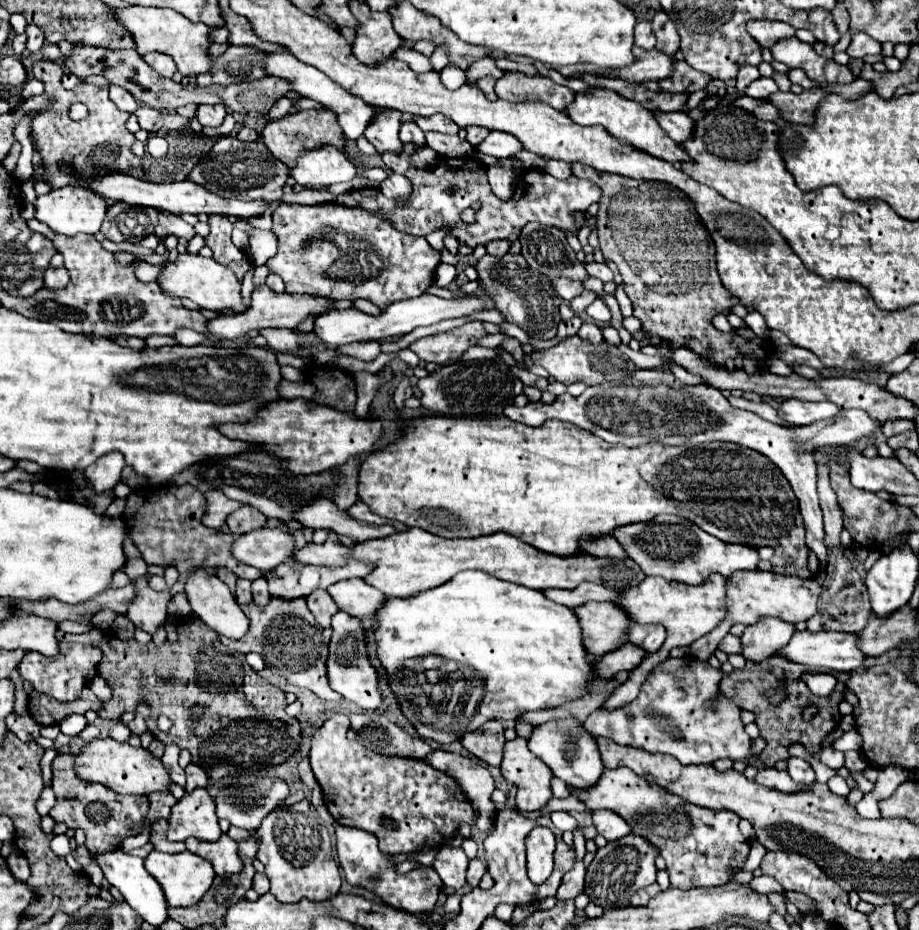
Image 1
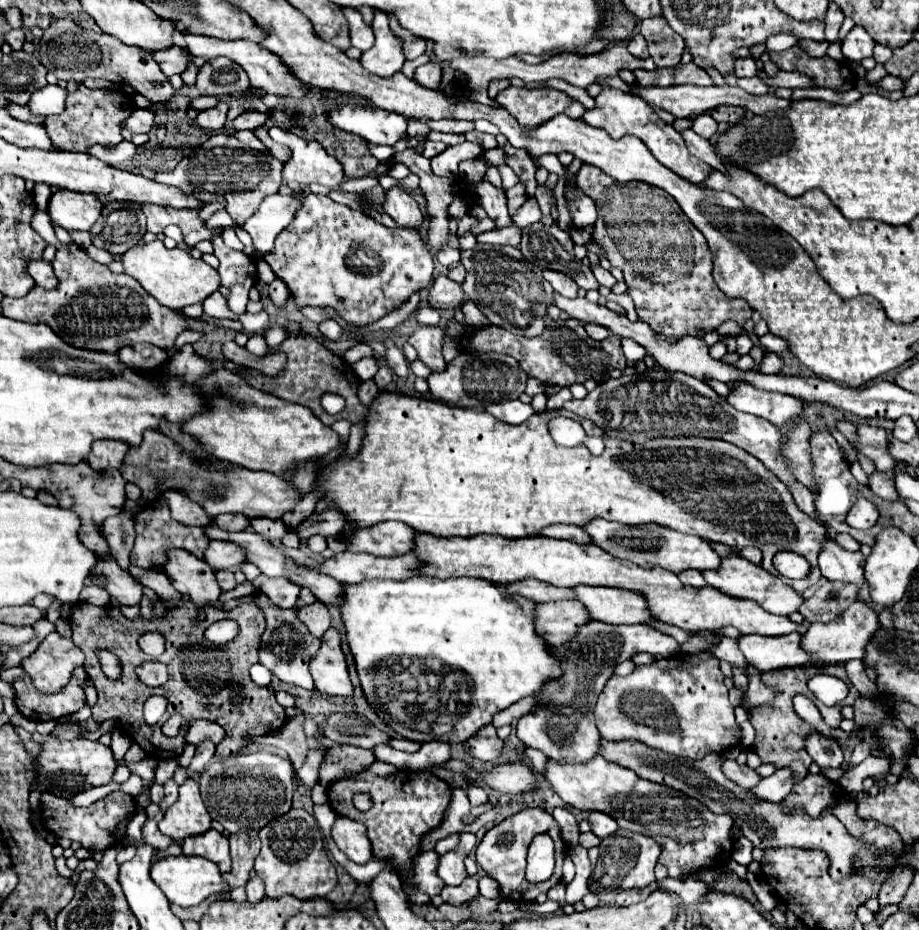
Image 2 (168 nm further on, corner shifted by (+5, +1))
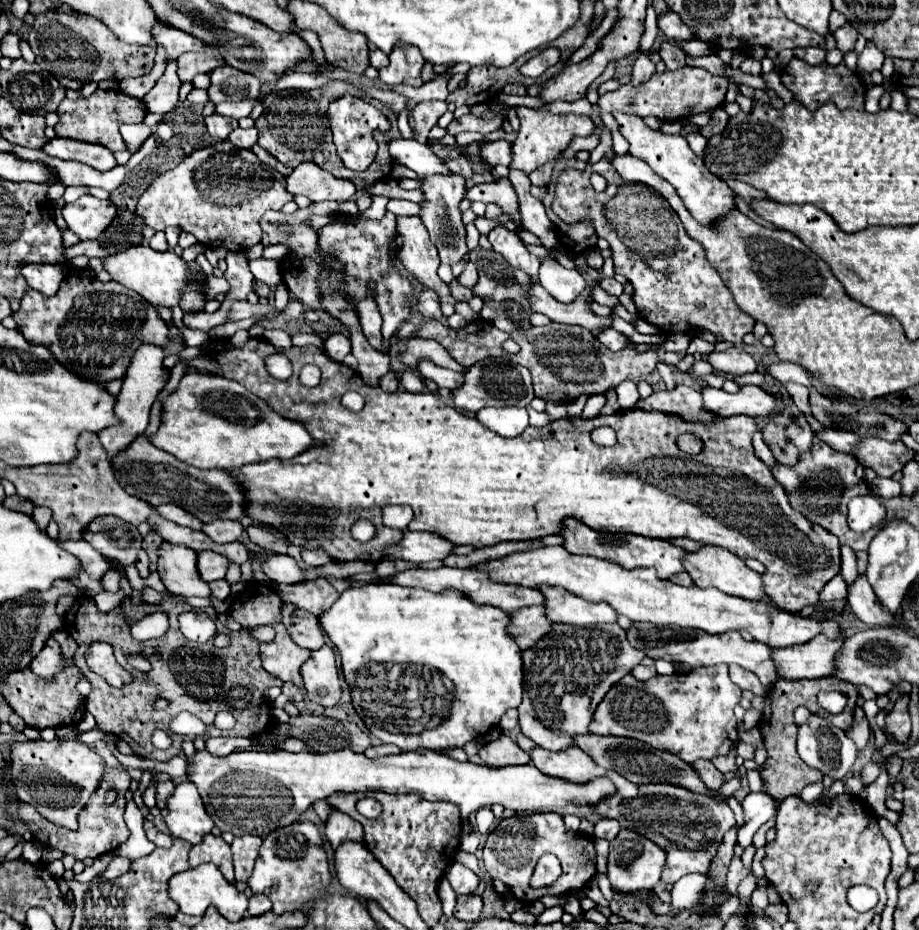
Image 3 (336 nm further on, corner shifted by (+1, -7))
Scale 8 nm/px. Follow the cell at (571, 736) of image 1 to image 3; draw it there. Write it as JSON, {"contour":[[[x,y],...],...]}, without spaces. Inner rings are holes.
{"contour":[[[552,623],[552,631],[546,633],[540,643],[522,651],[524,699],[518,705],[520,731],[548,751],[570,747],[574,735],[588,733],[594,709],[608,689],[628,675],[642,659],[644,653],[630,647],[624,629],[618,623],[588,627]]]}

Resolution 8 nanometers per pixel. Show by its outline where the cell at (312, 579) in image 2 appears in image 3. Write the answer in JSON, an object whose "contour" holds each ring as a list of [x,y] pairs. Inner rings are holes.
{"contour":[[[266,555],[260,563],[260,569],[274,581],[274,583],[298,583],[304,581],[304,575],[296,561],[288,555]]]}

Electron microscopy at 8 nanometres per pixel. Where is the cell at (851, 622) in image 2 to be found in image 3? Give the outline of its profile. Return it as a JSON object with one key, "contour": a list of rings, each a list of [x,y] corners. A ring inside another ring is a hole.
{"contour":[[[818,635],[804,645],[772,649],[772,661],[776,659],[776,671],[782,679],[826,677],[834,669],[834,657],[842,649],[842,643],[840,639]]]}

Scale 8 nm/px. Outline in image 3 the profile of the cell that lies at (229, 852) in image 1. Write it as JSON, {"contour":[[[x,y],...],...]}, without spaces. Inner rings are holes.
{"contour":[[[208,833],[202,843],[194,845],[190,851],[190,865],[198,867],[202,863],[214,863],[222,875],[234,883],[234,867],[232,867],[232,853],[230,853],[230,845],[222,839],[216,837],[212,833]]]}

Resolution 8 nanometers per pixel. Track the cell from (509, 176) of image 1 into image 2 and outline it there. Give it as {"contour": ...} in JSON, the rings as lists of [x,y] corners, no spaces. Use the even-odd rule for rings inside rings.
{"contour":[[[482,179],[474,185],[474,193],[476,193],[478,203],[488,213],[488,217],[492,217],[496,221],[496,229],[508,227],[512,223],[508,209],[506,209],[506,193],[502,187],[496,187],[490,181]]]}

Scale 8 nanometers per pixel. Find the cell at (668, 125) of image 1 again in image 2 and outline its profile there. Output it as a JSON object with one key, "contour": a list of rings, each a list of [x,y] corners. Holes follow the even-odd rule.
{"contour":[[[684,129],[680,135],[684,137],[684,143],[686,143],[688,151],[690,151],[694,157],[698,157],[700,161],[704,161],[706,165],[710,165],[710,167],[714,167],[714,169],[718,169],[718,171],[724,171],[724,165],[720,163],[720,157],[716,157],[716,153],[714,153],[714,149],[712,149],[712,143],[710,143],[708,139],[700,137],[700,135],[694,133],[692,129]]]}

